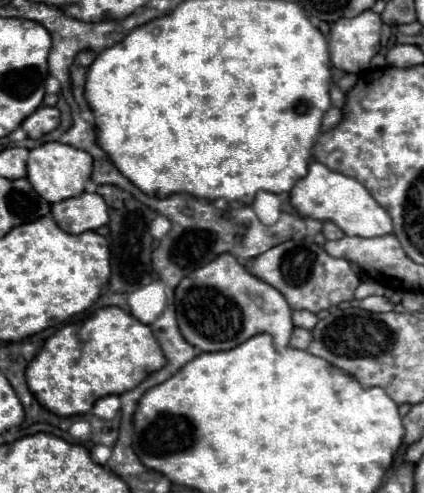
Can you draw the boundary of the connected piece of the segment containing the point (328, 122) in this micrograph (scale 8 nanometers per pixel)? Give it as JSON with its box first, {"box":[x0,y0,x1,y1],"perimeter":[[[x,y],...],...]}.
{"box":[322,108,342,131],"perimeter":[[[331,108],[323,117],[322,131],[330,130],[334,128],[342,119],[342,112],[338,108]]]}

